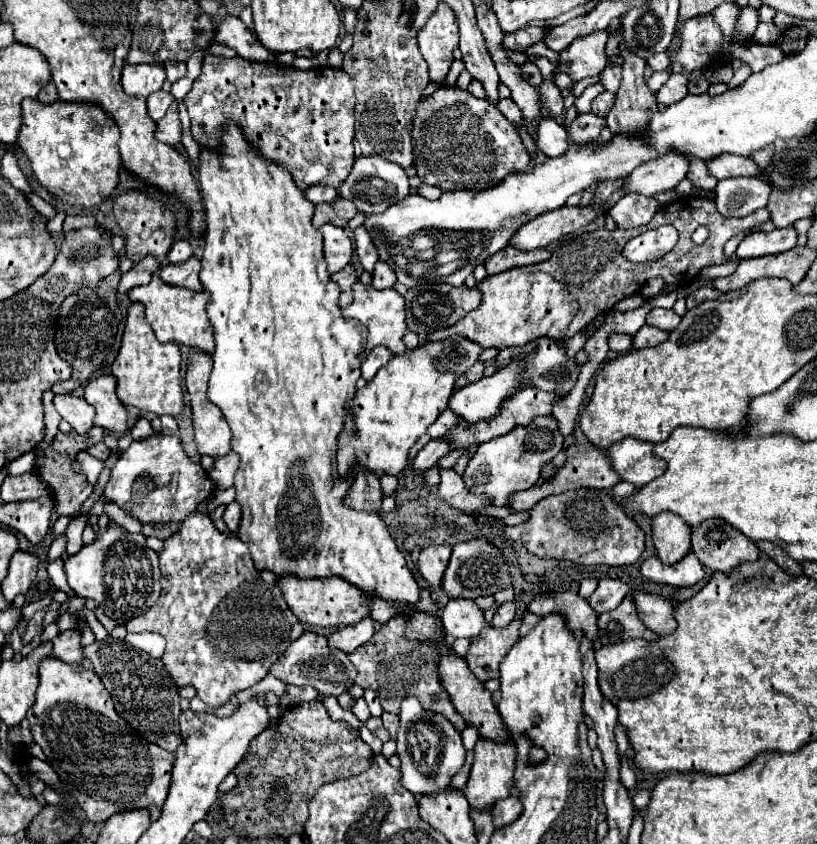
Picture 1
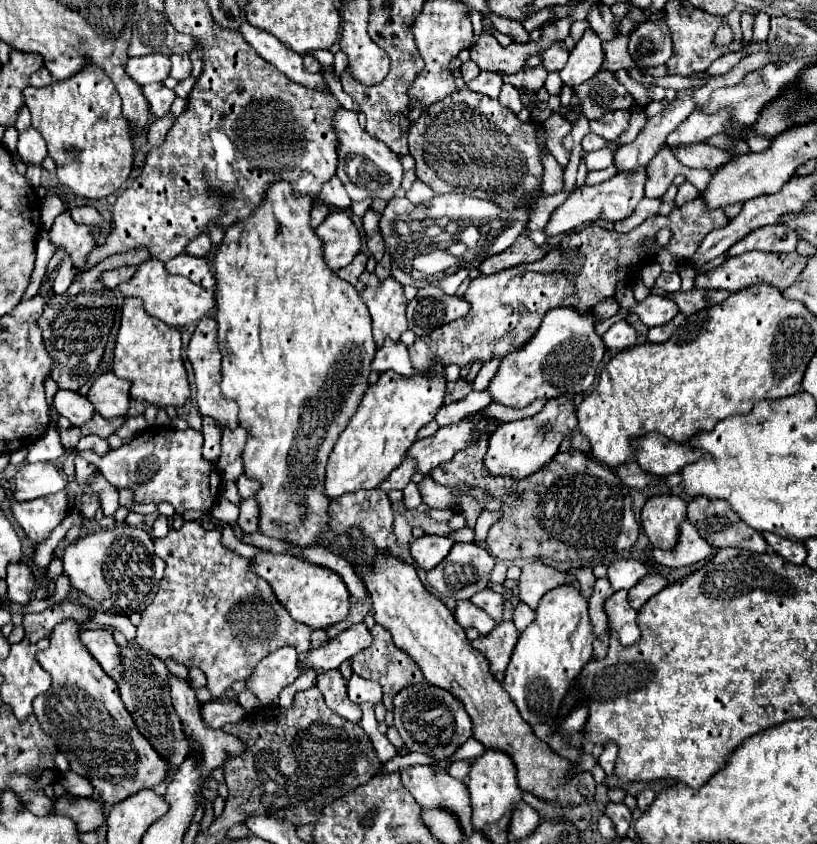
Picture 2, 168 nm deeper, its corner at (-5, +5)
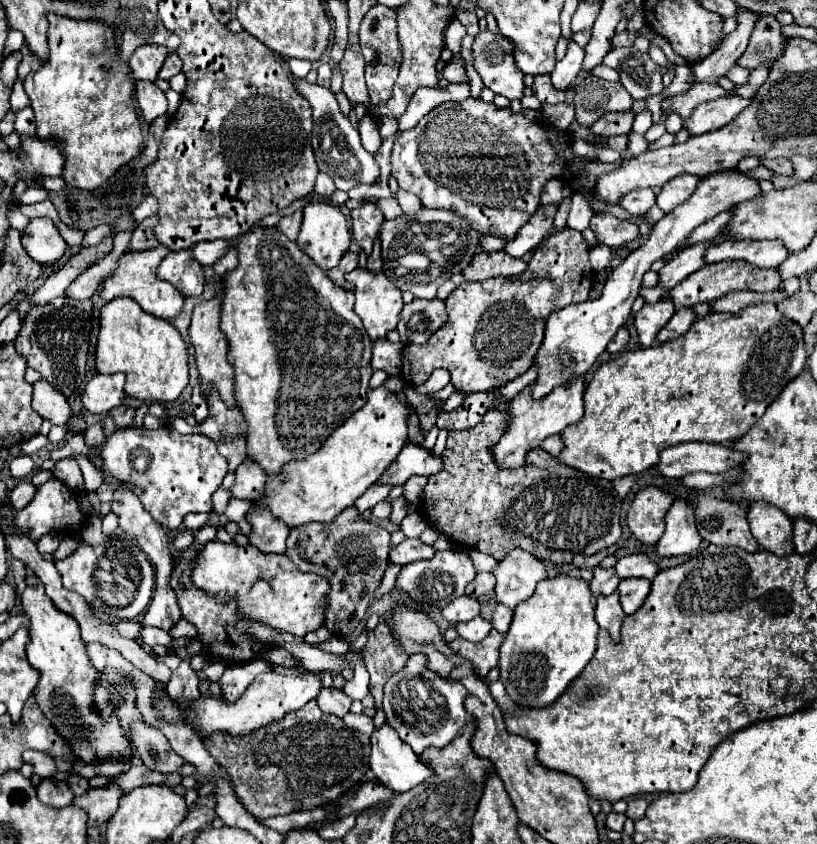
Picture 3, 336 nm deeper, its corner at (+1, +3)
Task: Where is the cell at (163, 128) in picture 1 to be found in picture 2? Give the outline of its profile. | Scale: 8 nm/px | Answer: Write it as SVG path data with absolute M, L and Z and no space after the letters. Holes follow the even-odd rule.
M166 114L164 118L158 118L158 120L154 120L154 122L150 124L150 128L148 128L148 144L150 144L152 148L162 146L162 142L164 142L168 130L172 128L174 120L176 120L176 118L174 118L172 114Z

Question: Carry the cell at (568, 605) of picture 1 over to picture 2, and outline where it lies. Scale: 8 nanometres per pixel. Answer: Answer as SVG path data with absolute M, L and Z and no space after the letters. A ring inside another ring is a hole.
M530 562L522 566L522 574L518 578L518 598L520 602L528 604L532 610L536 610L540 598L544 592L562 586L562 584L572 584L578 586L578 580L568 574L568 572L558 572L552 566L546 566L542 562Z

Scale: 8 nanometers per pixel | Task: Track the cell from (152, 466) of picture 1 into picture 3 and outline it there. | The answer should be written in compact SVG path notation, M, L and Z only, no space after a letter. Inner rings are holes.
M168 426L158 430L116 430L104 442L100 468L90 464L90 458L84 454L74 454L70 458L74 458L80 466L86 490L96 490L106 476L142 488L144 494L140 496L140 502L144 510L150 512L158 524L170 530L178 530L184 522L184 516L190 512L212 512L210 496L220 488L222 478L228 474L228 462L218 454L214 442L202 434L182 436Z

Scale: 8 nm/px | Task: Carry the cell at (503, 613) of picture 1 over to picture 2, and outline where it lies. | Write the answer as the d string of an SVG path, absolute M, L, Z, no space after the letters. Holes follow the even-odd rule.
M486 588L484 592L472 596L472 604L482 608L484 612L488 612L496 622L502 622L502 608L504 608L502 594L494 592L492 588Z

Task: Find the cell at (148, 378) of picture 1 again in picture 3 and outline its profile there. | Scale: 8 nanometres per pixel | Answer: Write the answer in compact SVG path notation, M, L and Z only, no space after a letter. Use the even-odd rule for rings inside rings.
M114 298L100 310L96 370L126 374L124 392L146 402L174 402L188 384L188 352L172 322L146 314L132 298Z

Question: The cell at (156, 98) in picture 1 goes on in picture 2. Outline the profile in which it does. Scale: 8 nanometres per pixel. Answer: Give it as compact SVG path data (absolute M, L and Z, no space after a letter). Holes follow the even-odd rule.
M148 84L148 86L142 86L142 92L150 104L150 112L160 118L160 116L166 116L170 112L170 106L174 102L174 90L166 88L164 84Z

